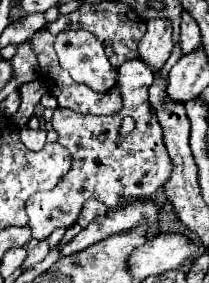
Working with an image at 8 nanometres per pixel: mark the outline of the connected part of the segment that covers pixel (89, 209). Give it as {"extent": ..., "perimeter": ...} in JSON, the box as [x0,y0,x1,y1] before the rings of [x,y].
{"extent":[76,199,108,227],"perimeter":[[[90,199],[90,201],[84,203],[84,207],[82,207],[76,223],[78,223],[80,227],[88,227],[88,223],[90,223],[94,217],[104,215],[106,211],[108,211],[108,207],[106,207],[104,203],[100,203],[100,201],[96,201],[96,199]]]}

